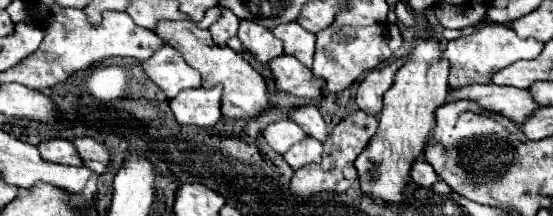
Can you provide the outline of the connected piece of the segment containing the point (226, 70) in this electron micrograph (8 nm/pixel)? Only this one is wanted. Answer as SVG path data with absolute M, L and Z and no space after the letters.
M159 21L155 27L155 33L163 39L165 45L171 45L181 53L181 57L197 69L203 77L203 87L209 89L217 83L223 85L223 97L221 97L221 107L225 111L225 117L243 117L249 119L249 103L255 101L255 115L259 115L267 103L269 103L269 93L265 87L265 79L233 49L227 45L217 45L211 39L211 33L207 29L197 29L193 21Z

